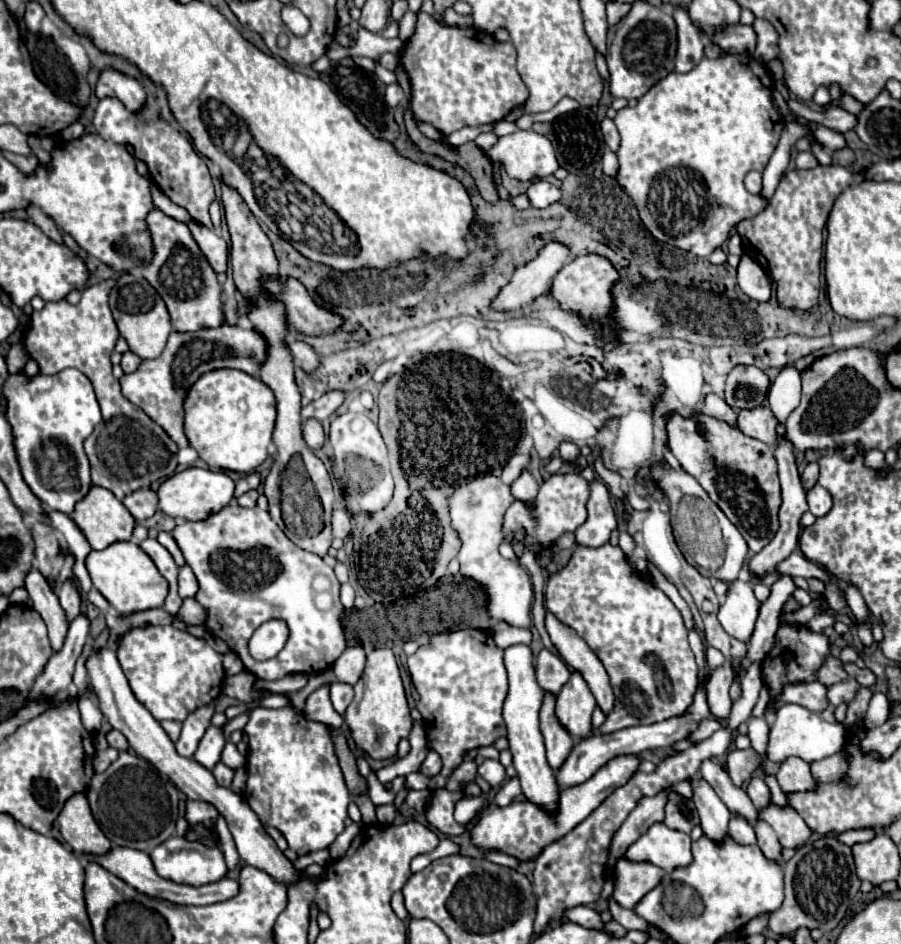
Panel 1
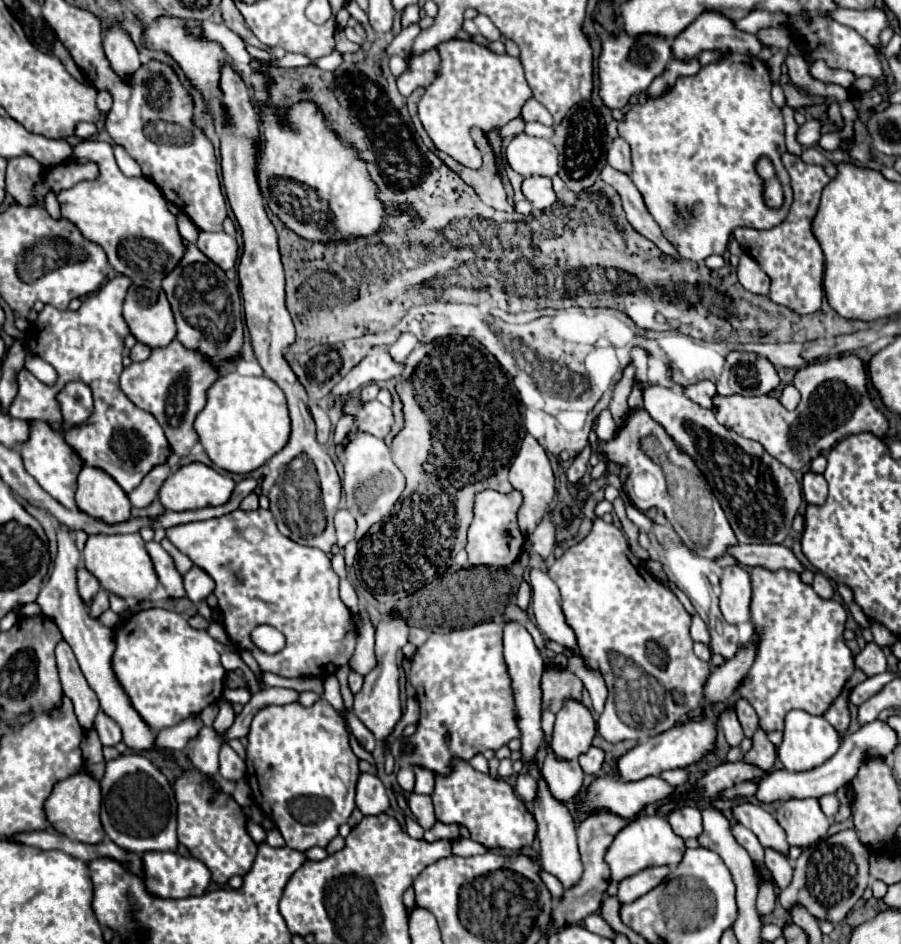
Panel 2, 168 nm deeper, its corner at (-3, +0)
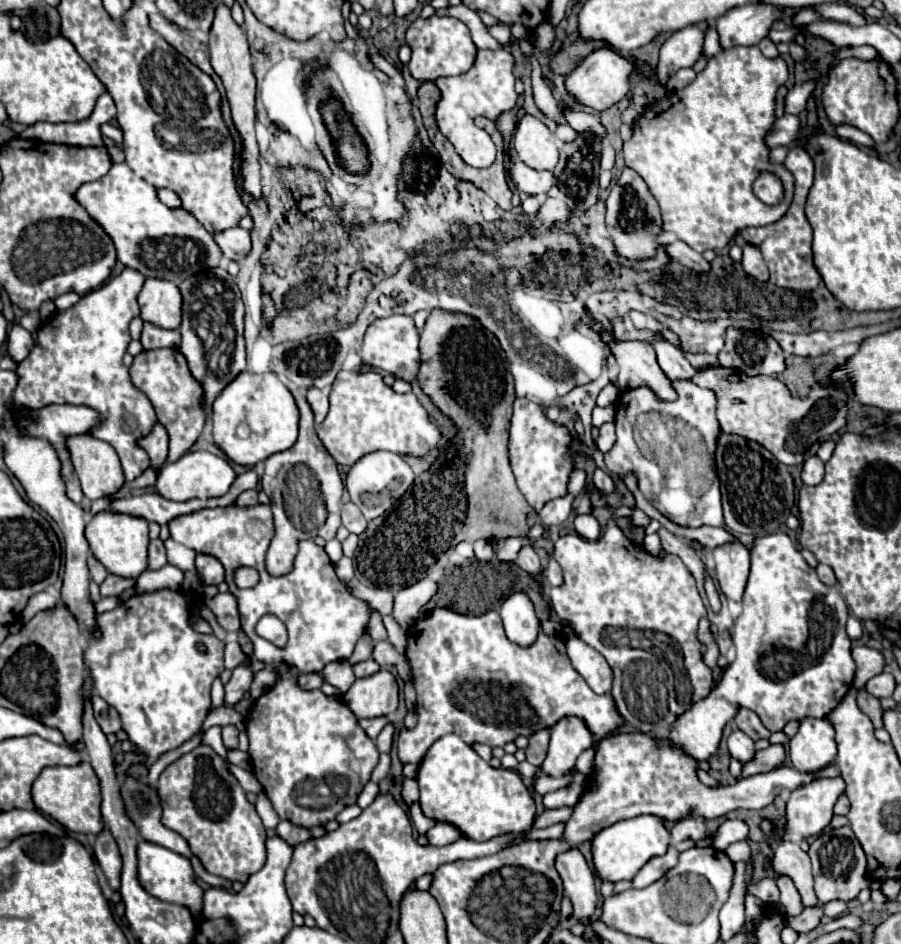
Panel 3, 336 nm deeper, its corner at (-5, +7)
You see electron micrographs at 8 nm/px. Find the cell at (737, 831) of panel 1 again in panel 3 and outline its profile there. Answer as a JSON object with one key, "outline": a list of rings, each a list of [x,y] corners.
{"outline":[[[727,820],[713,834],[713,846],[717,850],[725,850],[729,844],[739,840],[749,840],[749,826],[743,820]]]}

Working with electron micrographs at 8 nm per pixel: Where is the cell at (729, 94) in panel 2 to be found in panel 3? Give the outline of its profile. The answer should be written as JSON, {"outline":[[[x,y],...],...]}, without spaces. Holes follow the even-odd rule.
{"outline":[[[733,46],[713,56],[691,84],[671,92],[657,104],[659,110],[651,108],[635,120],[633,136],[623,144],[625,164],[637,170],[647,182],[649,192],[661,208],[663,230],[673,232],[695,252],[705,252],[709,248],[721,250],[739,230],[747,226],[769,226],[789,210],[795,190],[793,174],[783,164],[773,164],[769,160],[771,148],[765,142],[765,136],[777,120],[775,94],[777,88],[787,82],[787,76],[789,72],[783,58],[765,58],[757,46]],[[763,170],[775,172],[785,186],[785,198],[777,206],[767,206],[753,194],[753,182]]]}

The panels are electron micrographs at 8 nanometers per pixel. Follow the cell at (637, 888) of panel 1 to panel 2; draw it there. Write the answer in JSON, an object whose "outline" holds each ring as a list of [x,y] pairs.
{"outline":[[[649,867],[639,871],[637,875],[631,875],[619,883],[619,901],[631,903],[639,899],[641,895],[649,893],[653,887],[657,887],[667,875],[671,873],[669,867]]]}

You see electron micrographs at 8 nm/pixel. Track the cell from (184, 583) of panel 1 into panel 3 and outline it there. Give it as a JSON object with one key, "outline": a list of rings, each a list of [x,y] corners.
{"outline":[[[197,554],[195,566],[197,566],[197,572],[203,576],[205,586],[211,586],[211,584],[217,586],[223,582],[223,566],[221,562],[217,562],[217,558],[207,554]]]}

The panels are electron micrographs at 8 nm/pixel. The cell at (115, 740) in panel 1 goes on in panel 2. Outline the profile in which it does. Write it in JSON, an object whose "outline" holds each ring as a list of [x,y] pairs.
{"outline":[[[99,711],[95,717],[95,729],[103,745],[117,745],[121,741],[121,727],[103,711]]]}

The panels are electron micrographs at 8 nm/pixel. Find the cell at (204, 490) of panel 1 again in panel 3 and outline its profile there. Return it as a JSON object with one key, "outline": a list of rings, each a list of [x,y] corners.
{"outline":[[[187,452],[177,462],[171,462],[159,470],[155,488],[163,498],[175,500],[175,502],[187,502],[193,498],[207,500],[207,498],[223,496],[233,484],[233,480],[235,480],[235,472],[227,460],[211,452]]]}

